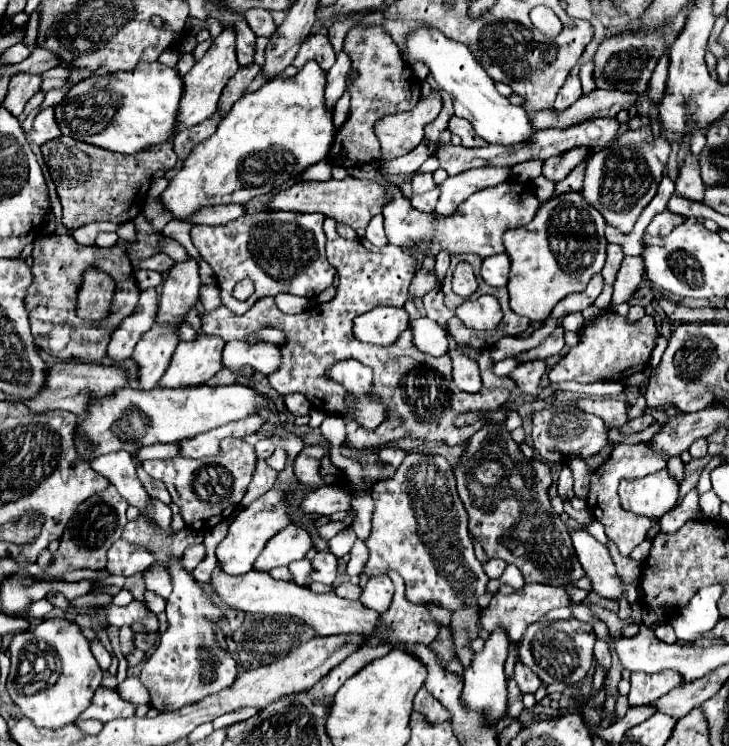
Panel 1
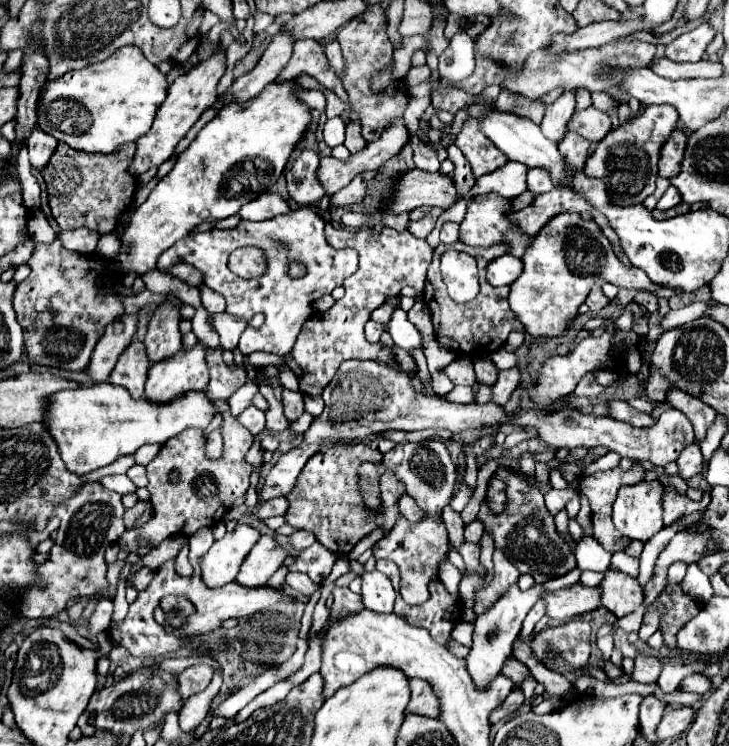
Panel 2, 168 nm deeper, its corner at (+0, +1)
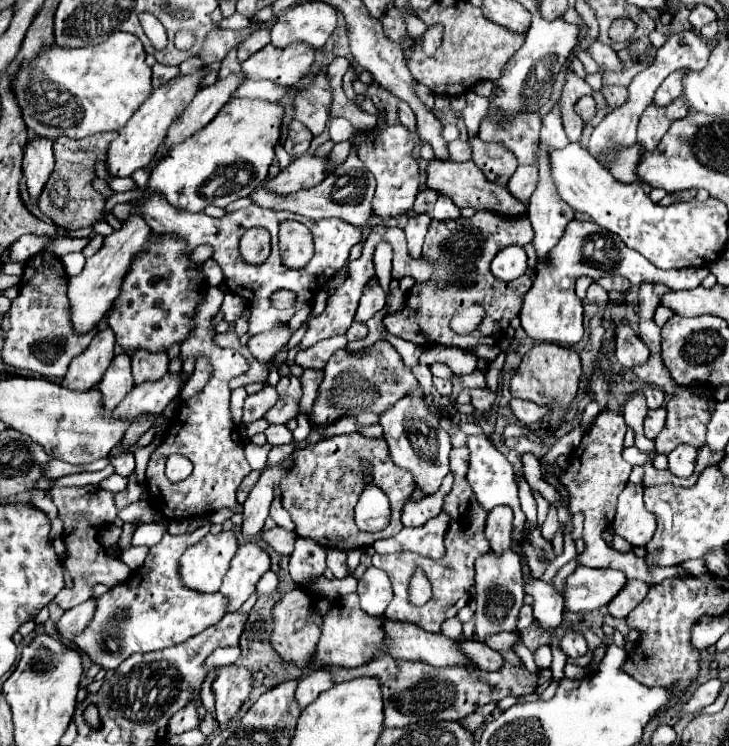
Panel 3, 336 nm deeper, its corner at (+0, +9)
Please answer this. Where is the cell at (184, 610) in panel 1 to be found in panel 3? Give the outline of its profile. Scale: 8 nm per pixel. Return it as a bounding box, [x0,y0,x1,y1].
[205,647,239,669]

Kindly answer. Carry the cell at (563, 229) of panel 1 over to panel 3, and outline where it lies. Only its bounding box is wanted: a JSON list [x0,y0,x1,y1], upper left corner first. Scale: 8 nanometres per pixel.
[519,219,709,345]

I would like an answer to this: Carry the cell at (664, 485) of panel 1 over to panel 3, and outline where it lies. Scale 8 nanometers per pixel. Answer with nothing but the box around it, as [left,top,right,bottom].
[611,485,657,547]

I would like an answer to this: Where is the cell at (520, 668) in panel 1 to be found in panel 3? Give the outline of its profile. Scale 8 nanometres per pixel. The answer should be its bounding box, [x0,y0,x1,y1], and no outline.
[457,639,503,671]

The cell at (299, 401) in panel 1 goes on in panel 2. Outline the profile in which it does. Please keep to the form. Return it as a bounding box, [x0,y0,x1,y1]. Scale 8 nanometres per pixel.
[283,389,305,421]

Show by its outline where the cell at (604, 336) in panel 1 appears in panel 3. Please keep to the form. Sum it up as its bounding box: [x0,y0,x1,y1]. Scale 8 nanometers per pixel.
[509,343,581,431]

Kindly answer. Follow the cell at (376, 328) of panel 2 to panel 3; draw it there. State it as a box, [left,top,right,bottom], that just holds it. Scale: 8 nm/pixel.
[347,323,367,341]

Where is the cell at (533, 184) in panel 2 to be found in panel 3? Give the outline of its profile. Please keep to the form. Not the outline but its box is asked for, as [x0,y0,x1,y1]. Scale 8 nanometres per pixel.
[507,163,539,203]

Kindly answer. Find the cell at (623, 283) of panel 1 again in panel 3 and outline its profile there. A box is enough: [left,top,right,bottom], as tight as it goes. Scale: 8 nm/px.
[432,195,461,221]

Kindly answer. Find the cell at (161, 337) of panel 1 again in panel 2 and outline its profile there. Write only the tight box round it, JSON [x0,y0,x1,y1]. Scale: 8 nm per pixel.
[109,341,151,399]

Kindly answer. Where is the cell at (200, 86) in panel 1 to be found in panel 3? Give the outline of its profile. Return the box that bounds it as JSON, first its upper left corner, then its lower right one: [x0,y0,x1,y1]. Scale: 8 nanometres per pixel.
[107,71,201,177]

